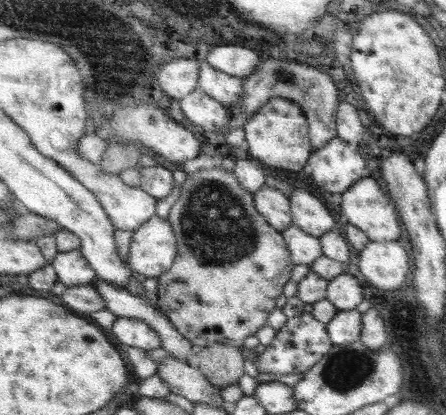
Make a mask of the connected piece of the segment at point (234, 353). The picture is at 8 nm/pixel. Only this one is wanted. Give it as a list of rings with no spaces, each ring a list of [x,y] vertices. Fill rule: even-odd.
[[[211,343],[205,349],[199,349],[197,353],[197,367],[207,375],[207,379],[225,389],[231,385],[237,385],[239,379],[245,375],[243,361],[245,353],[239,347],[231,347],[225,343]]]

